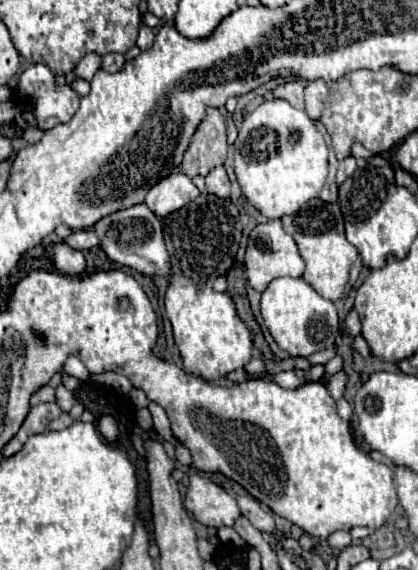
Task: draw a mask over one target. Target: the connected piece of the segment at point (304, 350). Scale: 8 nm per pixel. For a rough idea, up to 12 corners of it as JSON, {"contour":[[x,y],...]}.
{"contour":[[302,277],[262,293],[264,325],[292,357],[334,345],[334,303]]}

